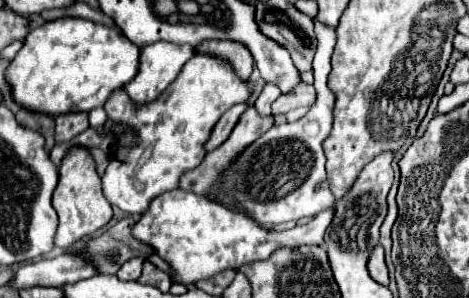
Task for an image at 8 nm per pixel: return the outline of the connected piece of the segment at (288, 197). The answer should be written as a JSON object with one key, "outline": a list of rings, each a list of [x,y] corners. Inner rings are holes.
{"outline":[[[313,19],[313,23],[315,23],[315,35],[319,41],[317,53],[313,58],[313,85],[317,89],[315,105],[299,121],[273,125],[255,143],[251,143],[249,149],[243,149],[243,153],[239,153],[239,159],[227,165],[227,169],[223,169],[223,173],[219,175],[219,181],[213,185],[211,193],[207,195],[209,201],[225,205],[227,209],[235,213],[243,213],[267,229],[271,229],[277,223],[299,221],[303,217],[315,217],[319,211],[329,209],[335,203],[335,197],[329,191],[329,185],[325,179],[323,141],[331,133],[331,121],[333,121],[335,95],[327,87],[327,77],[331,72],[331,53],[333,53],[337,35],[331,25],[325,25],[317,19]],[[219,193],[233,197],[235,205],[223,203],[219,199]]]}

